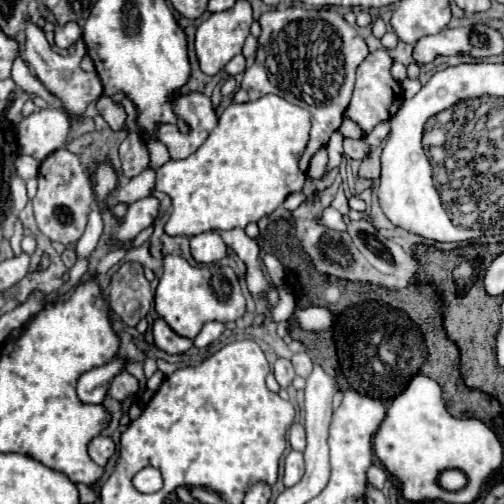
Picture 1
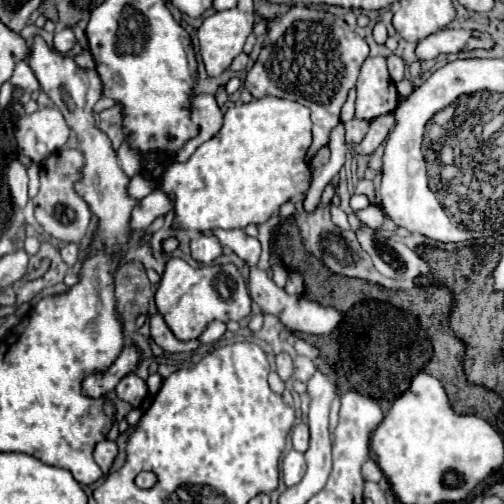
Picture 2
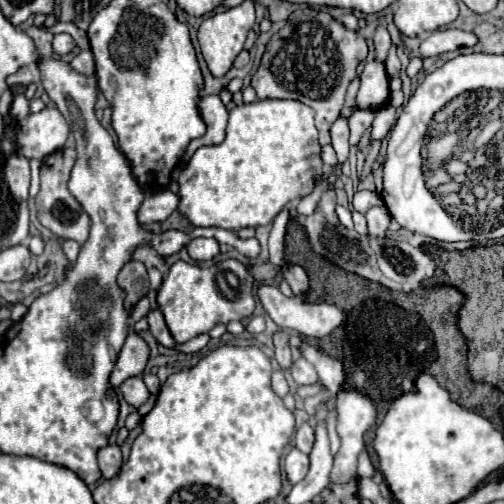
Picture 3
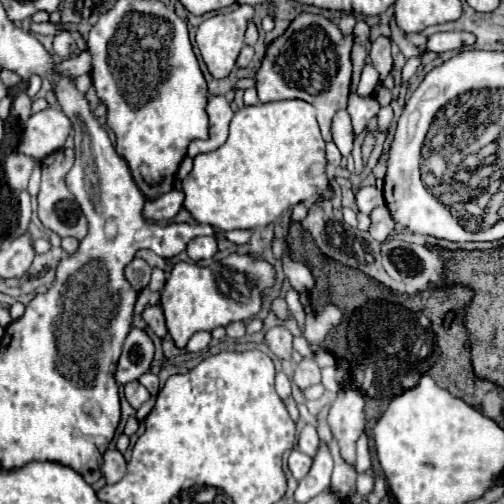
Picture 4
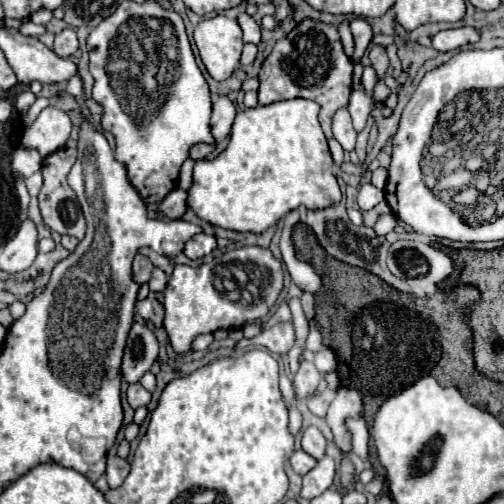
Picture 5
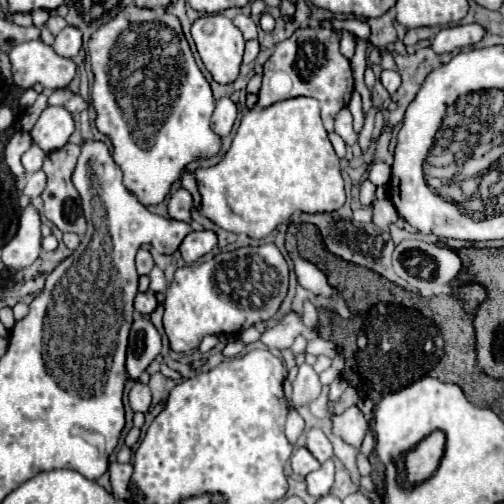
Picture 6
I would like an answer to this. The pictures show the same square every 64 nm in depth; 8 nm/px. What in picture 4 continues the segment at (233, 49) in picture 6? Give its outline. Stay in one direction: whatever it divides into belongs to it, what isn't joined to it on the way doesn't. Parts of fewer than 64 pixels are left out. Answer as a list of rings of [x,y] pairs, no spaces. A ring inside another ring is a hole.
[[[248,4],[240,5],[236,10],[228,12],[228,14],[216,14],[212,18],[206,18],[196,32],[196,44],[200,48],[202,60],[206,62],[210,74],[214,78],[226,78],[230,74],[230,70],[236,64],[236,58],[244,46],[244,32],[248,22],[254,18],[254,8]]]

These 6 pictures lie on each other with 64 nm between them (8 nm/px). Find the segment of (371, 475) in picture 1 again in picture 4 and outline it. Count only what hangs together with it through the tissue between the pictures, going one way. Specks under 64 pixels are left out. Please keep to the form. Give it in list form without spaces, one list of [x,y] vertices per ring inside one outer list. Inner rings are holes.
[[[362,434],[358,440],[358,460],[356,460],[356,472],[368,472],[370,470],[370,454],[368,454],[368,440]]]

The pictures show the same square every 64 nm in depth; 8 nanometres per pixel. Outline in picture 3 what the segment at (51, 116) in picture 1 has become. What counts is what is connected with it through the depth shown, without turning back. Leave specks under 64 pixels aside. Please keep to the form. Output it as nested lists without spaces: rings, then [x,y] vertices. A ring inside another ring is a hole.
[[[44,108],[26,116],[20,122],[16,144],[18,154],[28,160],[44,160],[52,152],[60,150],[70,134],[68,122],[58,108]]]

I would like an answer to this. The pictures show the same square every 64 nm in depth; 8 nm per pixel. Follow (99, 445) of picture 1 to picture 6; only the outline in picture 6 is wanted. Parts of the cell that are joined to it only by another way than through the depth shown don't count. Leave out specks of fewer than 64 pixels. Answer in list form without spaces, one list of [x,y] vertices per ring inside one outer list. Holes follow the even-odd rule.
[[[110,462],[108,466],[110,472],[110,484],[112,484],[112,492],[118,498],[126,498],[134,492],[134,488],[130,486],[130,476],[132,476],[132,464],[120,464],[120,462]]]

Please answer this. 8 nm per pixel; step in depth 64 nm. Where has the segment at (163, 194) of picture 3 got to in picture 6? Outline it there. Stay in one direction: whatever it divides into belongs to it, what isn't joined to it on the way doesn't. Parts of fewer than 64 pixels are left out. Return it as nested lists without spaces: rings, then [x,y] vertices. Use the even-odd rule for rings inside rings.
[[[180,188],[176,190],[170,200],[168,200],[168,214],[172,220],[182,220],[182,222],[190,222],[190,226],[194,231],[201,231],[205,228],[200,227],[197,222],[190,218],[190,208],[192,208],[192,196],[188,190]]]

